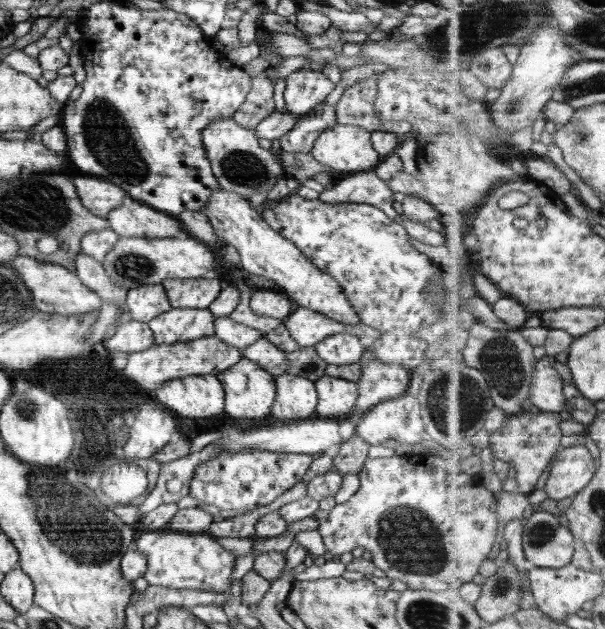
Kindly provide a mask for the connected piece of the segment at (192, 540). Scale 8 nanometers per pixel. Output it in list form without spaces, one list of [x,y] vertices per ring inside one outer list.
[[[163,529],[159,531],[146,530],[135,539],[132,548],[140,550],[146,558],[145,580],[151,586],[163,586],[175,589],[191,589],[200,591],[229,591],[231,573],[237,557],[230,551],[223,549],[216,538],[207,533],[180,533]]]

